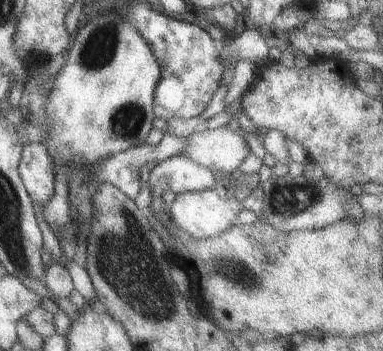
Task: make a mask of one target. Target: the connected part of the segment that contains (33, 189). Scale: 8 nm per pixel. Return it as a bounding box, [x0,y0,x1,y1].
[17,143,55,205]

